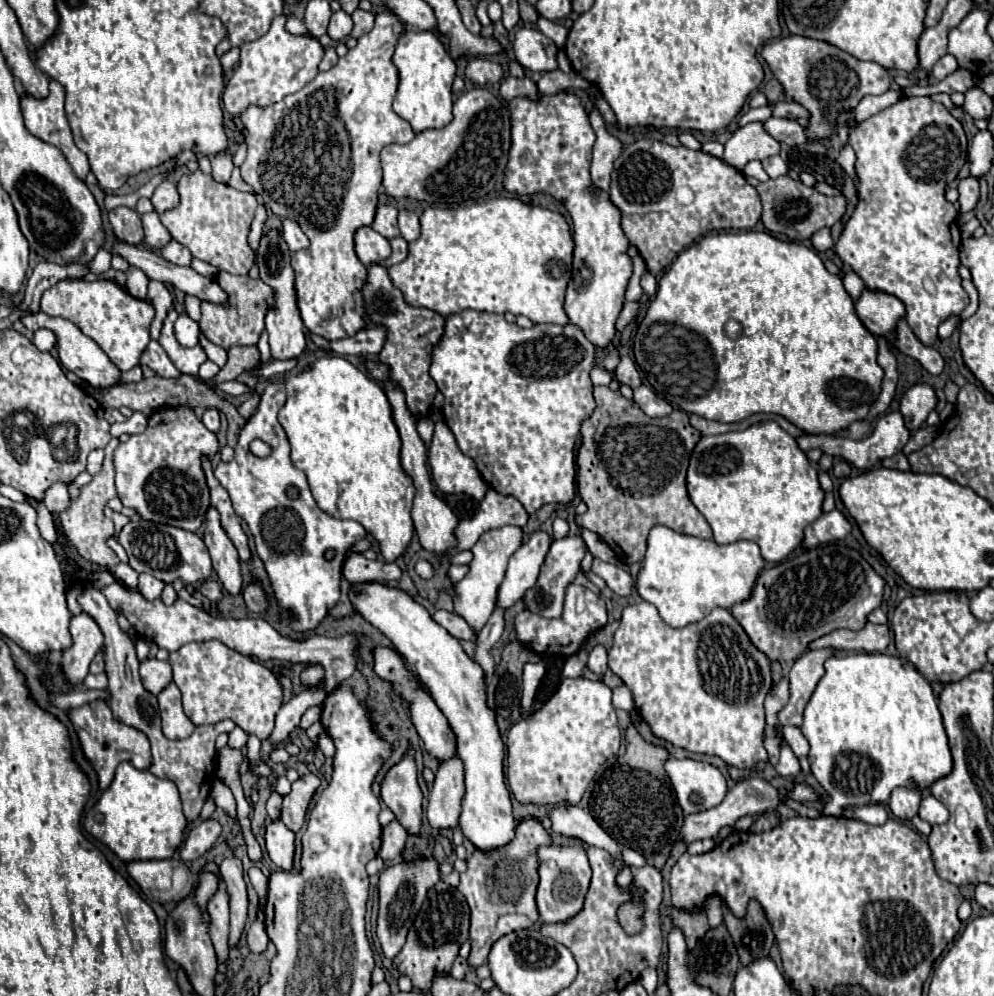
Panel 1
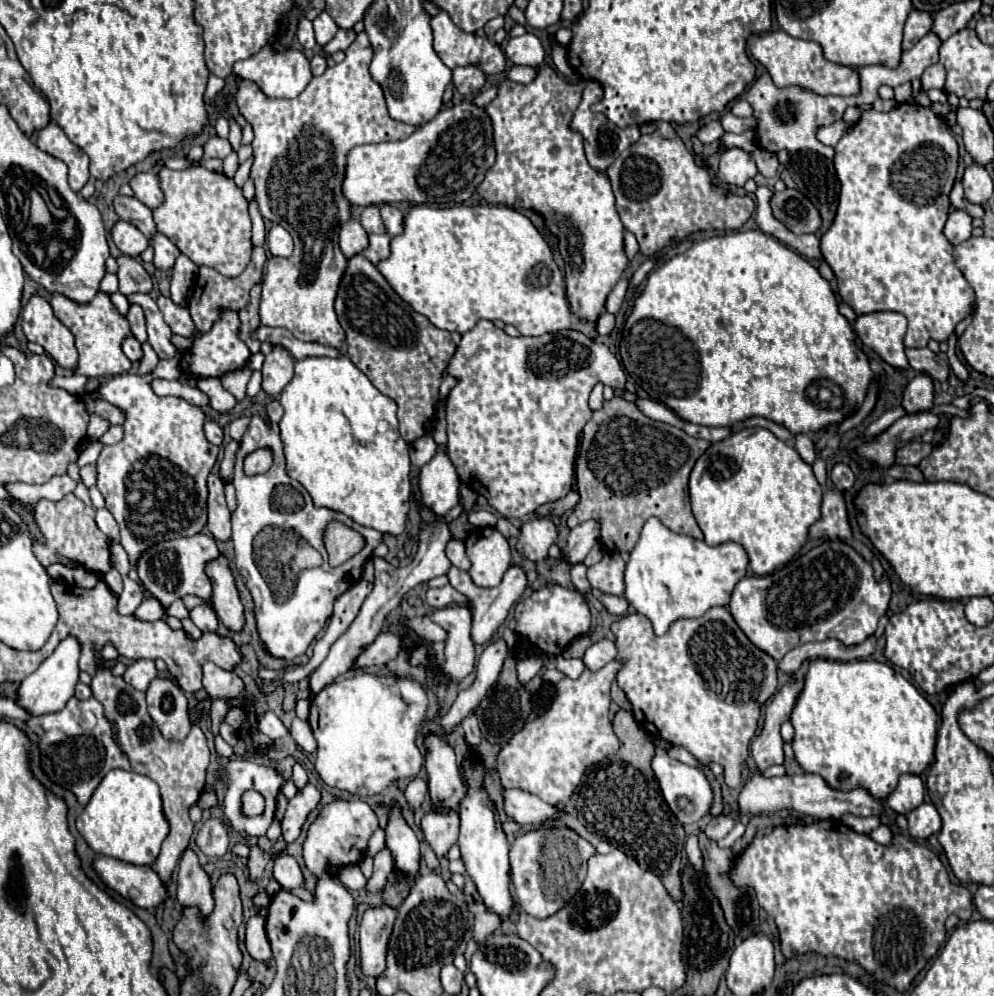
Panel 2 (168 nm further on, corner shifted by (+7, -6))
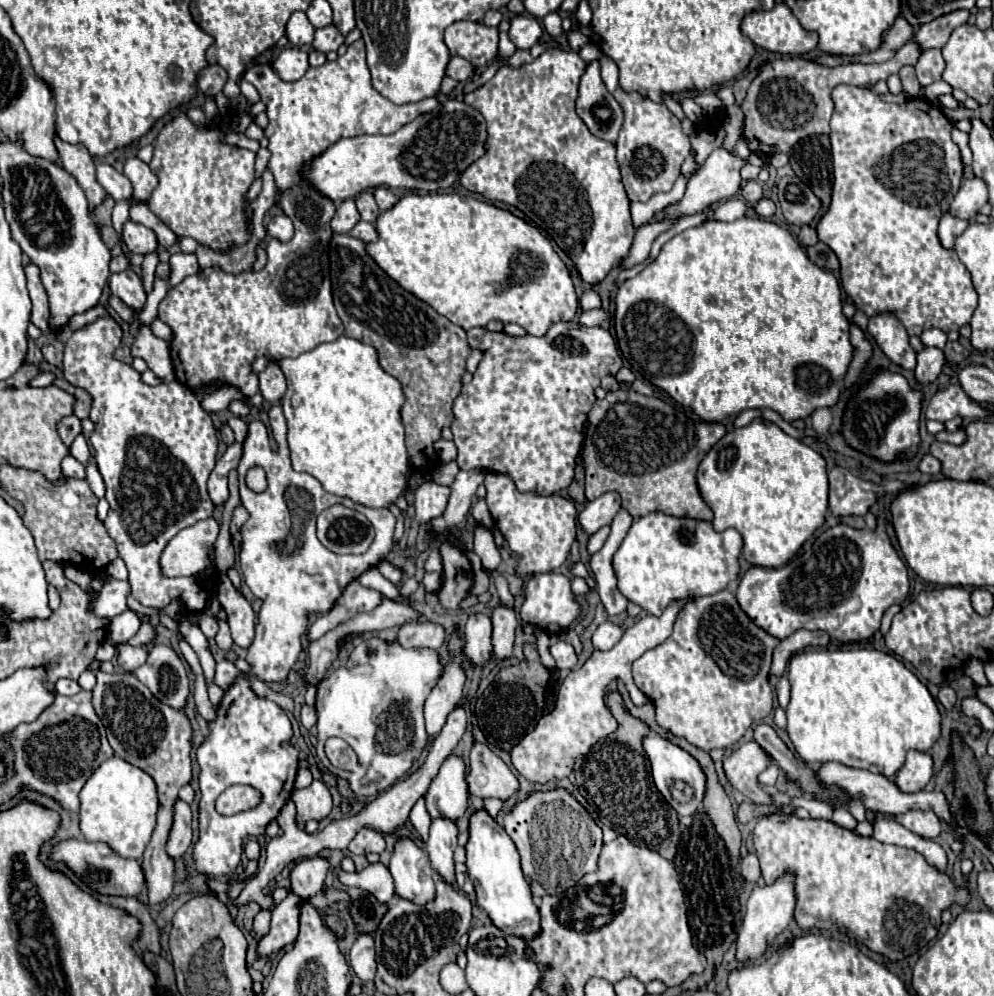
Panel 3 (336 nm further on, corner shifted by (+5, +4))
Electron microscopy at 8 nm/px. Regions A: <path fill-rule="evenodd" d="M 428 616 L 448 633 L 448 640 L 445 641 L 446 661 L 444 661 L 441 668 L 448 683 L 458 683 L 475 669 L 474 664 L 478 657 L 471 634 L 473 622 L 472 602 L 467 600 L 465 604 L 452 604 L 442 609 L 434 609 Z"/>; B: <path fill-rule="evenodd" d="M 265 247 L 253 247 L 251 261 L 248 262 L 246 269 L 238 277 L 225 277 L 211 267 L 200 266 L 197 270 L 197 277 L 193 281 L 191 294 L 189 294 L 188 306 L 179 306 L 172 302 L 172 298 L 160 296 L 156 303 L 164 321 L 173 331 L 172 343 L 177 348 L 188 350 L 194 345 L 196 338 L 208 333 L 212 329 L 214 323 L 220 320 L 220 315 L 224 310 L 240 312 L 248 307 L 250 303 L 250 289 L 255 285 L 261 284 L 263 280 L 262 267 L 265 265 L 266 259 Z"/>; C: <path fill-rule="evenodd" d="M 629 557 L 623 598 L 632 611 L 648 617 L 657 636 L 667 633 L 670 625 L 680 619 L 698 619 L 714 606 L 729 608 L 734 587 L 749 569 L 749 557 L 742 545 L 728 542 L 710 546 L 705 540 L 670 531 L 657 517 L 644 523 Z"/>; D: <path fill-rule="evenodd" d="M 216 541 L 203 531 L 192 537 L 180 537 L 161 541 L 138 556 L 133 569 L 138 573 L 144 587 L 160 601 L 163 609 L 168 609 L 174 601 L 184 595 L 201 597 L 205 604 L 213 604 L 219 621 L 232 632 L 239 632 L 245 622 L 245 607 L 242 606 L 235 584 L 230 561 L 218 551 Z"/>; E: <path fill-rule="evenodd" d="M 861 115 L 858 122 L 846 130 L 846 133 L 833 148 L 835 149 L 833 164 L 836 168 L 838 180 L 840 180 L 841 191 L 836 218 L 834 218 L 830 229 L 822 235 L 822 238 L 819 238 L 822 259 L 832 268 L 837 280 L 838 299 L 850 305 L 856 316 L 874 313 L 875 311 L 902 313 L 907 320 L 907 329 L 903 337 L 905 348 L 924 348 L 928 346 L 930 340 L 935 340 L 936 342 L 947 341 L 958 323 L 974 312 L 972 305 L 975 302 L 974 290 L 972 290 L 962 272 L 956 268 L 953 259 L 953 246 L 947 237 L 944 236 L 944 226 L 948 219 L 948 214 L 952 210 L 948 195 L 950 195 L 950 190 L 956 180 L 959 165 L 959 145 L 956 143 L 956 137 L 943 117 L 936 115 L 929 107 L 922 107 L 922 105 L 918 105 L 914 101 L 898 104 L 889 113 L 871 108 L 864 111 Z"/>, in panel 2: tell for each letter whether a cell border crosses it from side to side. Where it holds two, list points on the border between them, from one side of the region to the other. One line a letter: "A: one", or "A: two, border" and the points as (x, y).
A: one
B: two, border (188, 306), (194, 331), (188, 336), (173, 334)
C: one
D: two, border (221, 552), (204, 567), (204, 571), (211, 584), (211, 601)
E: one

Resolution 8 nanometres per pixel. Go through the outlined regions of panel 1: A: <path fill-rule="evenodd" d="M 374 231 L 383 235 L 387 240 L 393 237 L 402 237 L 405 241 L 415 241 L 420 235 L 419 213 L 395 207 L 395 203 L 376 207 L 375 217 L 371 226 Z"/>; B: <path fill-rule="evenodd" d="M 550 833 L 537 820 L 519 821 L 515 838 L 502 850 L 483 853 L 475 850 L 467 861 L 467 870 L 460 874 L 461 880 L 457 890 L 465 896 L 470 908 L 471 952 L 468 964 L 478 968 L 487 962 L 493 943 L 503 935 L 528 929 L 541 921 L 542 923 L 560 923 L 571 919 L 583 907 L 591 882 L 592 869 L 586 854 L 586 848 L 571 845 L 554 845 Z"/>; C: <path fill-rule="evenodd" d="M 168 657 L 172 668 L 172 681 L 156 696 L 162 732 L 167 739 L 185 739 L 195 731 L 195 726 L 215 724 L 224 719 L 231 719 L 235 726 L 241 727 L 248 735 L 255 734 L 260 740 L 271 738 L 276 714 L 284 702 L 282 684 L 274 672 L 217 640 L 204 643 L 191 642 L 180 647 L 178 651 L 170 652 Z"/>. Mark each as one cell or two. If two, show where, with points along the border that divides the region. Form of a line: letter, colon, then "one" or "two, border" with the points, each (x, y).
A: two, border (399, 207), (397, 210), (397, 226), (400, 236)
B: two, border (551, 844), (540, 845), (535, 852), (538, 858), (538, 883), (534, 900), (540, 920)
C: two, border (172, 679), (180, 691), (181, 706), (184, 714), (196, 725)

